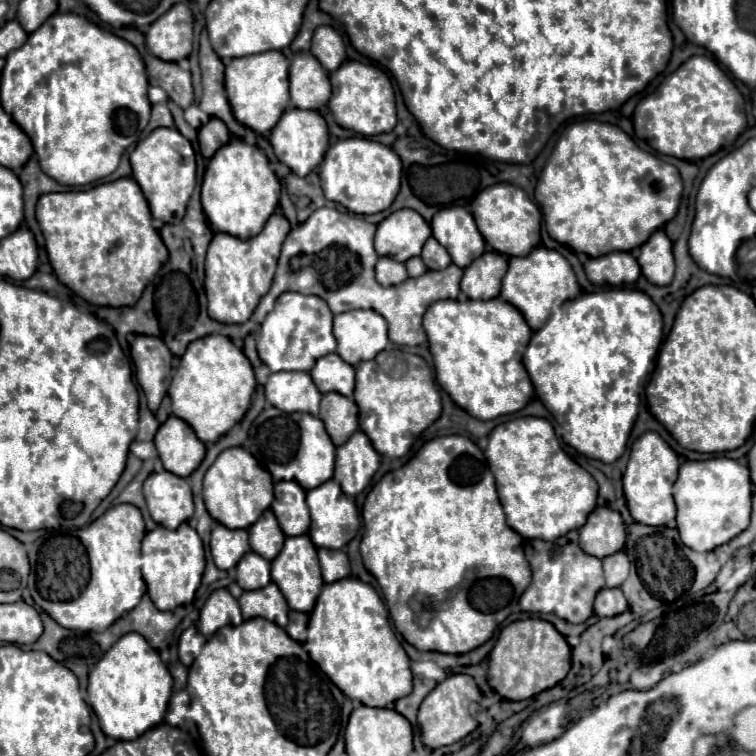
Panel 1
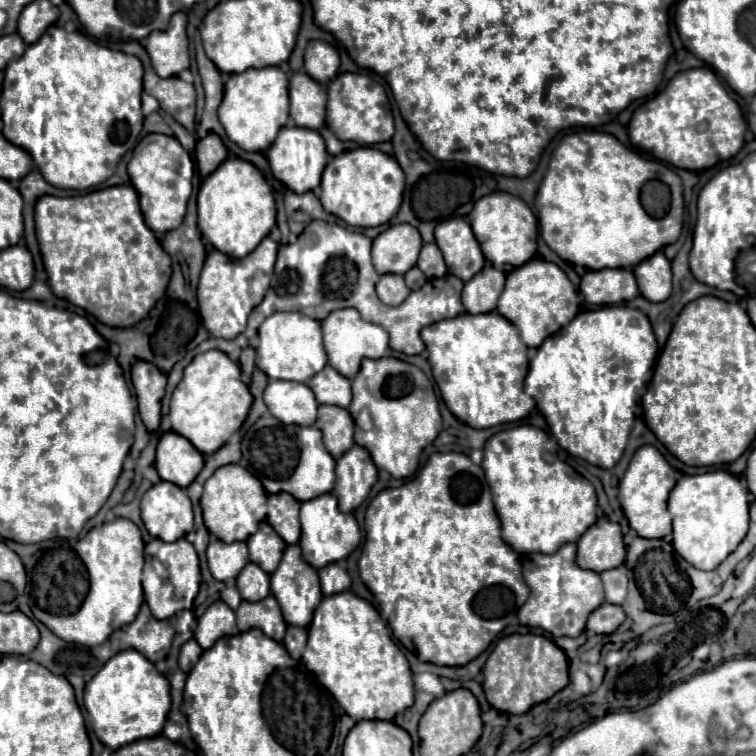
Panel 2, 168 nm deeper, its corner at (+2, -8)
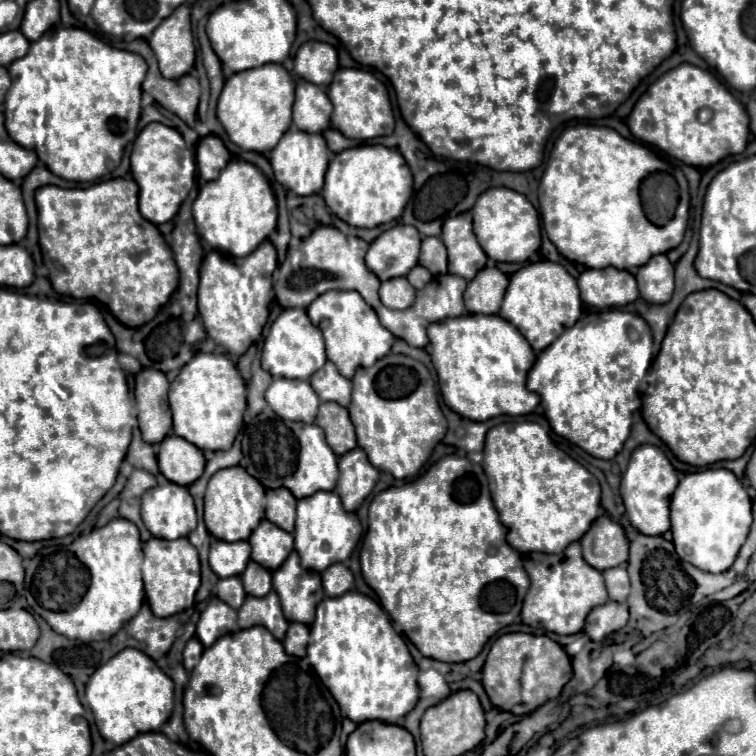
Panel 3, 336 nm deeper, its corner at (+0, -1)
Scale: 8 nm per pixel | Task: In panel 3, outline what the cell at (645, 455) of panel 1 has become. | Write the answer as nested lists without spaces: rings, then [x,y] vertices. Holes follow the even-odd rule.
[[[644,444],[632,452],[630,464],[622,476],[620,494],[626,506],[628,520],[638,532],[646,536],[662,536],[666,530],[670,530],[670,496],[676,484],[676,470],[672,468],[670,460],[664,456],[660,448]]]

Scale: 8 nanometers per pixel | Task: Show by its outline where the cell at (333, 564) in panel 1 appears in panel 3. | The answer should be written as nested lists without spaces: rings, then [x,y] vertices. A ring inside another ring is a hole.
[[[334,564],[322,572],[324,580],[324,594],[326,596],[342,596],[344,592],[352,590],[354,576],[344,564]]]

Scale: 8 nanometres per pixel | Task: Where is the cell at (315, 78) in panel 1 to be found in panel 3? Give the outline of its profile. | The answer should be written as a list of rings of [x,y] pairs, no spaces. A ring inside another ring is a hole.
[[[306,80],[296,82],[296,100],[292,108],[293,123],[302,132],[324,132],[330,126],[332,102],[328,100],[326,92],[316,86],[308,84]]]

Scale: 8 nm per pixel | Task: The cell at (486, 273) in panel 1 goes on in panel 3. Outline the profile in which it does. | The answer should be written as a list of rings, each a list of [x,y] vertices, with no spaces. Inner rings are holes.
[[[484,268],[468,282],[464,292],[464,304],[470,314],[498,314],[504,292],[508,288],[508,276],[498,268]]]

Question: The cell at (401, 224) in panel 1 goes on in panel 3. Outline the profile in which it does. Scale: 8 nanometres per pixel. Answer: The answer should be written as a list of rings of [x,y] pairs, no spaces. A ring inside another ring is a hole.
[[[398,224],[380,234],[368,248],[366,266],[378,276],[380,282],[406,276],[416,264],[420,254],[420,234],[416,228]]]

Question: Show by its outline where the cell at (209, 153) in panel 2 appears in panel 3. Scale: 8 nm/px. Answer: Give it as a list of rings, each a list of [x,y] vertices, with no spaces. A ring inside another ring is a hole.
[[[204,136],[196,148],[196,166],[202,180],[214,180],[230,162],[230,152],[218,136]]]

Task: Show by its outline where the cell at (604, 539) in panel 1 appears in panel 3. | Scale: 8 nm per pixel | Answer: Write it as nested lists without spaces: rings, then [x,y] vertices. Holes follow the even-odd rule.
[[[600,516],[584,534],[580,544],[584,560],[600,572],[614,566],[622,566],[628,560],[626,534],[622,526],[612,522],[608,516]]]

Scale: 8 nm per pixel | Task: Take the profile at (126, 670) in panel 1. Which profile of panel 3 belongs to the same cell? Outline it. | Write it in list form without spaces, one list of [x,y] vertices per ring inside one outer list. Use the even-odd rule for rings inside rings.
[[[124,648],[90,676],[86,684],[86,700],[102,738],[116,746],[126,744],[142,732],[158,732],[174,708],[172,680],[150,656],[136,648]]]

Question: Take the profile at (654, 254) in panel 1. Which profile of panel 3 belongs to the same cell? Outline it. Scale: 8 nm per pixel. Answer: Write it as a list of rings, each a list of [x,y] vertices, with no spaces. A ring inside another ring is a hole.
[[[664,254],[652,256],[652,260],[638,268],[636,282],[640,298],[648,304],[666,304],[674,292],[674,266]]]

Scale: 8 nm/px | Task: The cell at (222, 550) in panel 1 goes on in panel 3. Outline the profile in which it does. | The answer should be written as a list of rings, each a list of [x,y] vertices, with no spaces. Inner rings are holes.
[[[214,540],[210,546],[210,568],[218,578],[240,576],[248,560],[250,560],[250,544],[244,540],[242,542]]]

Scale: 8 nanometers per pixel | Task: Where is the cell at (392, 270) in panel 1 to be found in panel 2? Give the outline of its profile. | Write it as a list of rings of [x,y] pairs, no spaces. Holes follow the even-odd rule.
[[[388,273],[388,275],[380,277],[380,281],[376,285],[376,293],[378,293],[382,303],[394,307],[394,305],[400,305],[406,299],[410,289],[406,287],[402,275],[390,275]]]

